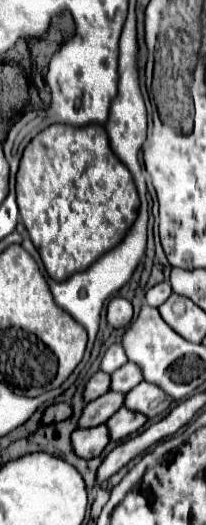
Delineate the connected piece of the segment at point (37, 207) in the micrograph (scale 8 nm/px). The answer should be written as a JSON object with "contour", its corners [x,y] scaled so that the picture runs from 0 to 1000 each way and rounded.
{"contour":[[[267,234],[209,246],[112,288],[83,330],[83,390],[238,528],[316,535],[354,520],[413,516],[500,482],[597,459],[607,444],[665,417],[675,375],[626,322],[519,276],[519,250],[500,238],[451,234],[413,242],[345,242]]]}

